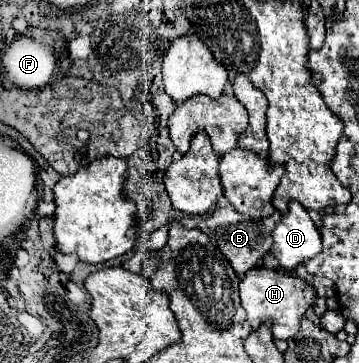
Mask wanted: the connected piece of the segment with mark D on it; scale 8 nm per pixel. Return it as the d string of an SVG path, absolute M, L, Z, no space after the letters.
M288 203L288 213L284 213L278 221L278 225L272 231L272 255L278 259L278 265L282 269L292 271L308 257L314 257L320 253L320 233L310 219L308 211L296 203Z

